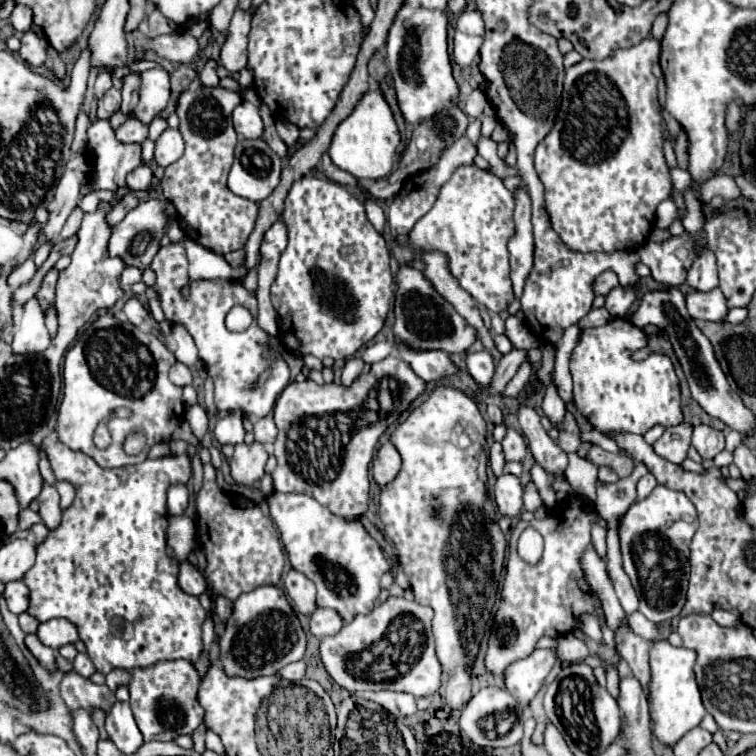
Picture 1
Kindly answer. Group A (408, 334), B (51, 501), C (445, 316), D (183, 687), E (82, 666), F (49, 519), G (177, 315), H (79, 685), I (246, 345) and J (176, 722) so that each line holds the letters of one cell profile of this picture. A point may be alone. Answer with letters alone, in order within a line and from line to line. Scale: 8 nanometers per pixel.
A C
B F
D J
E
G I
H

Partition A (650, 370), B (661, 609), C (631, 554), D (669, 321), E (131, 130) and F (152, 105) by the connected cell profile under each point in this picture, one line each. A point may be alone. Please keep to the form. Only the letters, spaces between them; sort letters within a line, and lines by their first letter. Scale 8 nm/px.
A
B C
D
E
F

